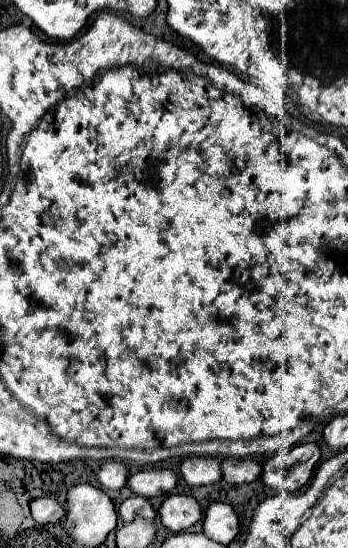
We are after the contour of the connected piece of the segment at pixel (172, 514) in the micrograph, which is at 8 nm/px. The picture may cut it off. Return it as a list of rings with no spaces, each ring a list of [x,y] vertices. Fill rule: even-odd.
[[[170,494],[160,510],[158,510],[162,524],[172,530],[172,532],[182,532],[194,526],[196,522],[202,520],[202,506],[198,504],[196,498],[192,496],[180,496],[180,494]]]

